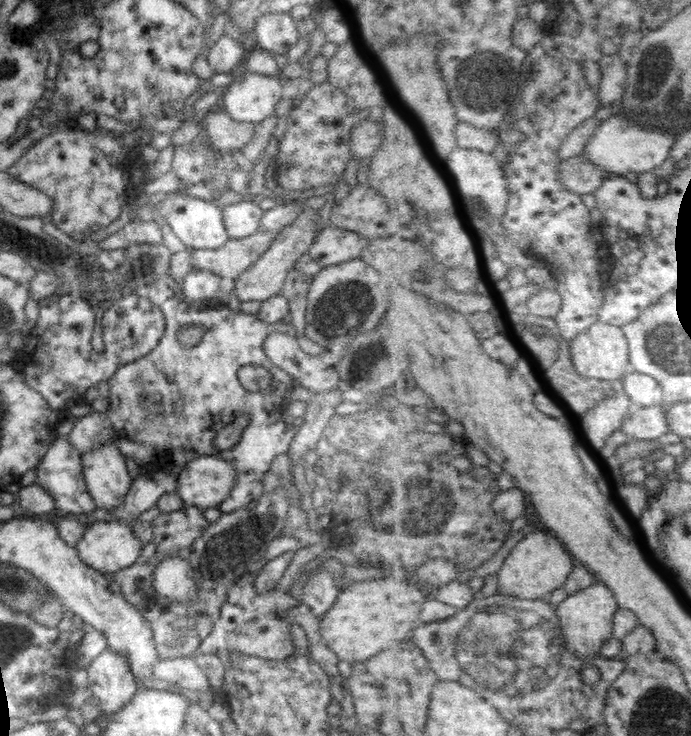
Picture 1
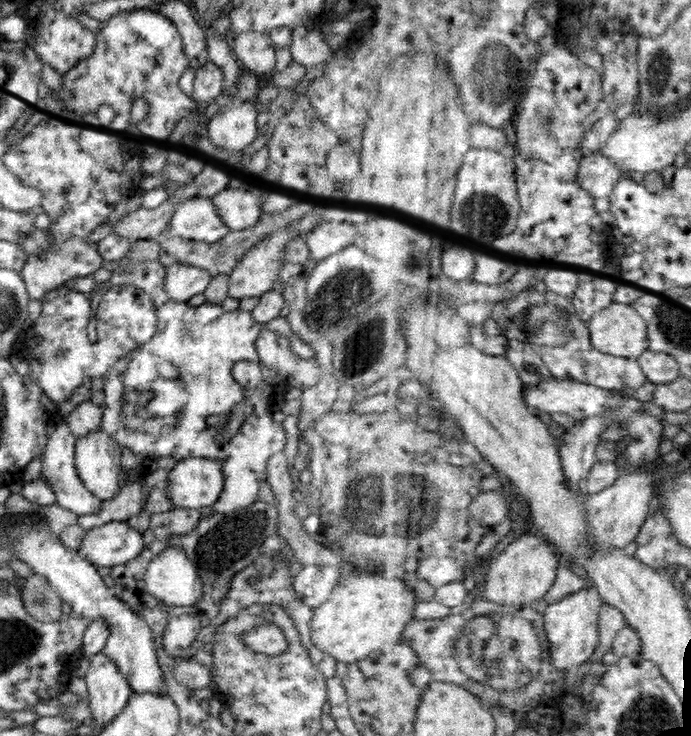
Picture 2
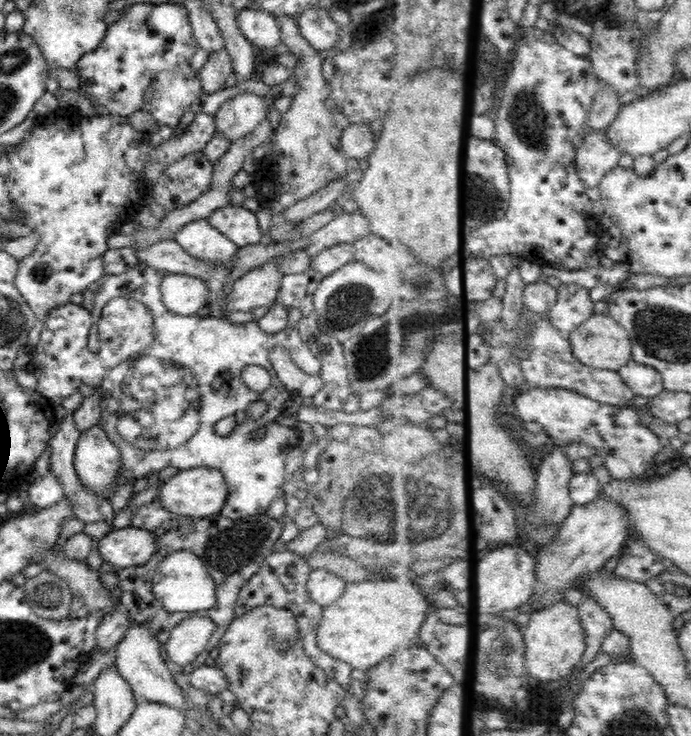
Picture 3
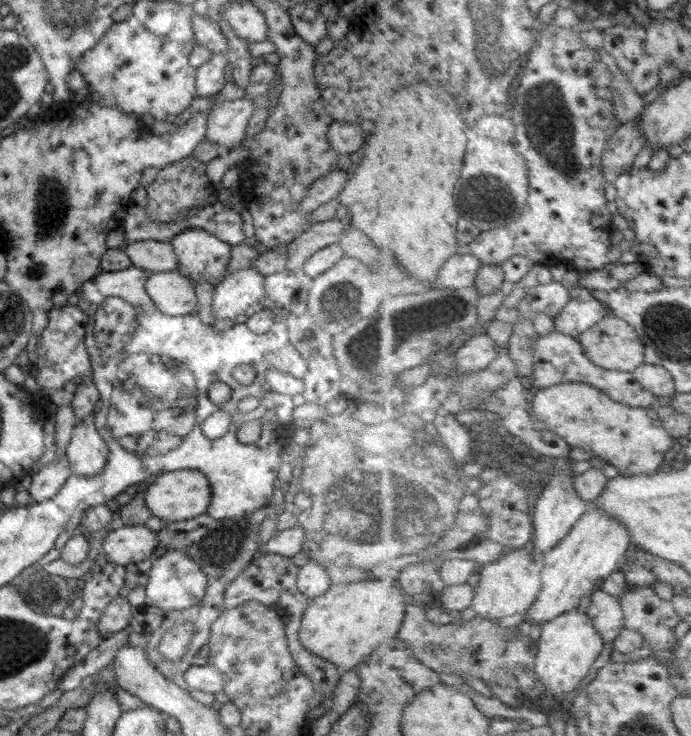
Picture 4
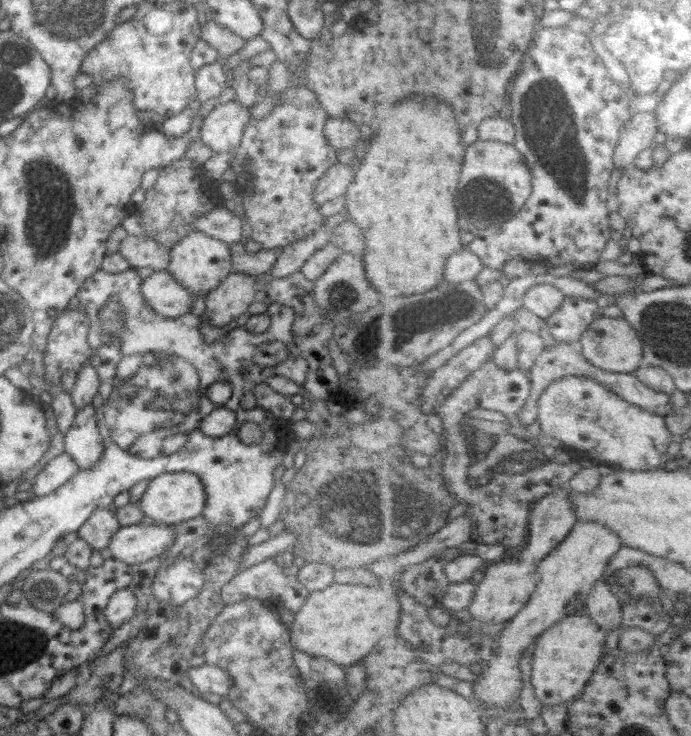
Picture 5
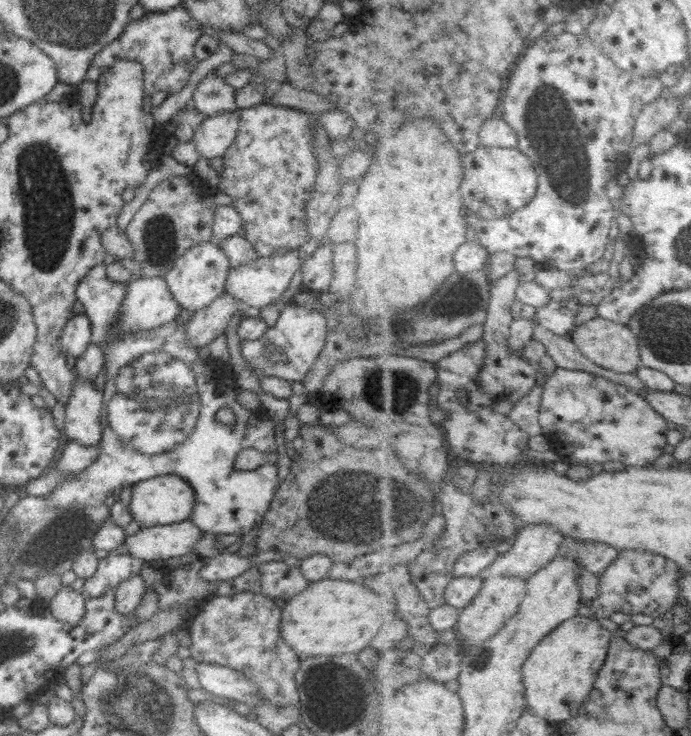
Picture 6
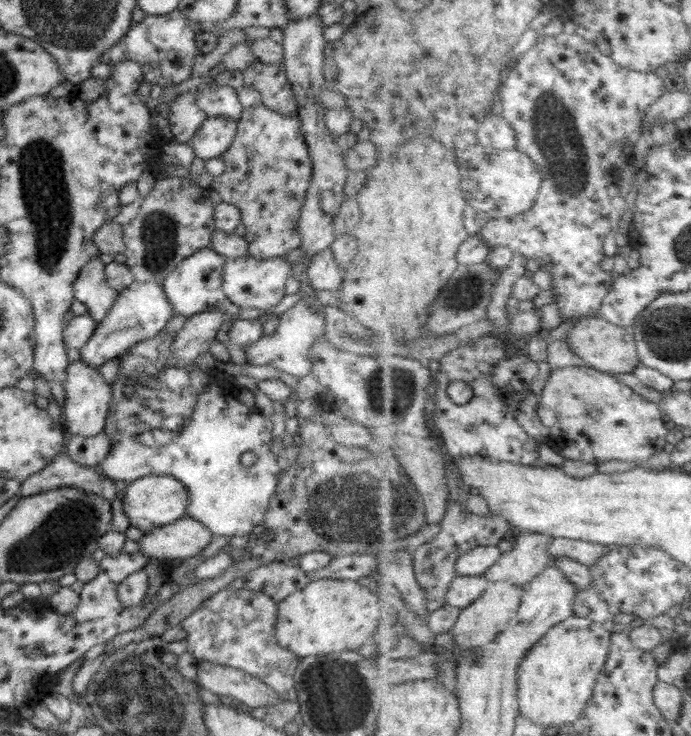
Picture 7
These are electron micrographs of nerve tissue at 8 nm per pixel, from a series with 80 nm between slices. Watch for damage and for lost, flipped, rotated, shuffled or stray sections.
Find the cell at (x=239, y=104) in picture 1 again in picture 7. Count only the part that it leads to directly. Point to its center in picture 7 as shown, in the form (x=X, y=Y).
(x=215, y=136)

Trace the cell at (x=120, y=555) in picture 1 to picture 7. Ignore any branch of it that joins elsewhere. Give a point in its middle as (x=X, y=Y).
(x=185, y=538)

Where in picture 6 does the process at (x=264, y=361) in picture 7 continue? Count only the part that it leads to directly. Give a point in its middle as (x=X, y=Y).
(x=299, y=333)

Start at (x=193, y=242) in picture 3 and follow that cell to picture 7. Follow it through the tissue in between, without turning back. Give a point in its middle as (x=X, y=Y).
(x=195, y=285)

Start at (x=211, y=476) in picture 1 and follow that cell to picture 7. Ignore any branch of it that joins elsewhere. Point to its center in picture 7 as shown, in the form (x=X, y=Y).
(x=153, y=502)

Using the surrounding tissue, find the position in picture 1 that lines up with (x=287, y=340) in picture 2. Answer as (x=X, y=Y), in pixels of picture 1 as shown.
(x=291, y=343)

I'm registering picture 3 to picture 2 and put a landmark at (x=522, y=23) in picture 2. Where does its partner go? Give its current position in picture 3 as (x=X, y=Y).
(x=504, y=15)

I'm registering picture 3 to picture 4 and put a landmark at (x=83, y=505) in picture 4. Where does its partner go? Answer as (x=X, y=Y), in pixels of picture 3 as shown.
(x=88, y=505)

